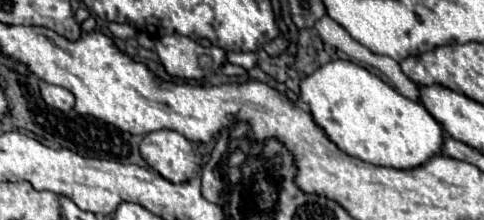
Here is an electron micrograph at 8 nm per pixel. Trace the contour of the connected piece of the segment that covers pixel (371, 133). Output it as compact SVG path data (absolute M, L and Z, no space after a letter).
M335 60L325 66L319 66L313 74L303 78L301 82L301 100L309 106L313 122L327 134L327 138L337 144L345 154L359 158L363 162L375 166L395 166L407 170L407 166L419 166L419 162L427 162L431 154L439 154L439 146L443 142L441 124L427 112L421 102L413 102L401 96L395 88L385 84L381 78L357 66L349 60Z

